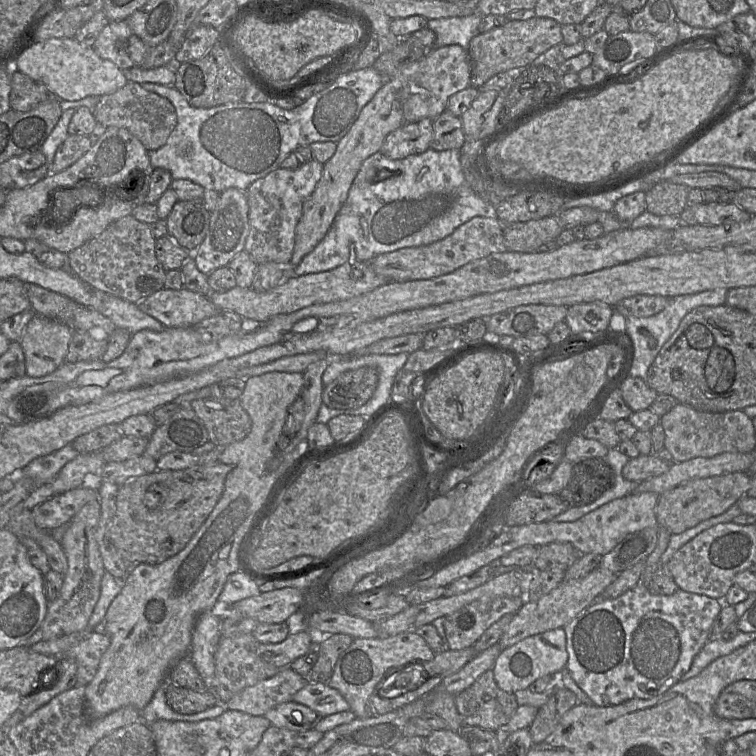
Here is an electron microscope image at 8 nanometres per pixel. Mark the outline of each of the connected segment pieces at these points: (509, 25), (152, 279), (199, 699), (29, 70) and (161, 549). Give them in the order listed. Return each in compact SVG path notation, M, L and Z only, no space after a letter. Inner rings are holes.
M528 14L524 20L507 21L503 26L479 33L469 43L471 60L471 85L481 88L490 78L502 72L518 72L542 60L551 47L562 44L561 25L551 18Z
M130 214L115 221L99 236L67 256L72 273L93 290L137 303L164 288L166 270L156 257L155 241L149 225Z
M169 684L166 689L167 704L177 713L196 714L218 703L212 692L198 693L188 688Z
M50 38L34 42L17 57L12 68L24 73L36 83L43 83L56 94L58 100L66 101L112 94L129 82L122 69L101 58L93 47L82 45L75 38Z
M218 461L183 470L156 470L119 486L109 538L122 559L128 565L155 565L179 553L213 510L231 470L231 465Z

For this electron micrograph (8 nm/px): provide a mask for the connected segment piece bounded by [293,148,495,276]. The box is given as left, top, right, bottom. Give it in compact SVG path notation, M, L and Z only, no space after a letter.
M429 148L419 155L399 160L389 159L377 152L362 163L347 199L327 234L293 269L293 275L329 271L346 262L370 261L378 255L402 248L429 245L449 236L456 228L476 216L495 217L495 206L479 197L466 181L460 149L437 151Z

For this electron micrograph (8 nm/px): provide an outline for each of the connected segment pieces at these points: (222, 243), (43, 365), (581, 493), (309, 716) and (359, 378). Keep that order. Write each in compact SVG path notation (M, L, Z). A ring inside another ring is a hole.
M229 188L219 195L216 209L211 213L209 229L205 239L193 252L197 268L209 275L217 268L228 266L232 258L244 250L249 234L248 200L246 191Z
M35 313L19 339L25 359L25 374L42 377L65 361L74 331L66 324Z
M590 458L572 464L571 477L557 495L570 508L589 505L615 484L615 474L602 458Z
M290 701L277 705L265 715L271 725L296 733L314 729L320 716L309 707Z
M360 367L341 373L324 386L322 404L332 409L356 409L365 405L378 384L378 372L371 367Z

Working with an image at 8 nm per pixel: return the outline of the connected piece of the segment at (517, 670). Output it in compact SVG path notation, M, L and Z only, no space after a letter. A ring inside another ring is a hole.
M556 628L529 636L503 649L492 668L497 685L502 690L515 694L527 689L538 678L565 670L568 662L566 643L564 628Z

